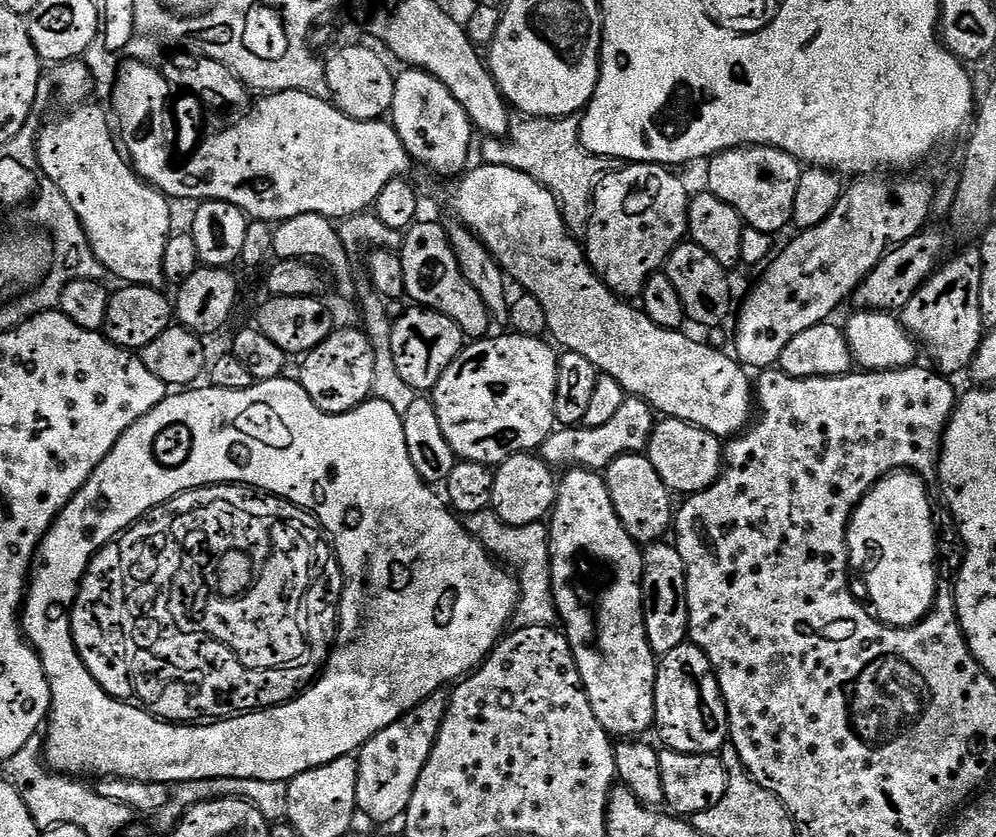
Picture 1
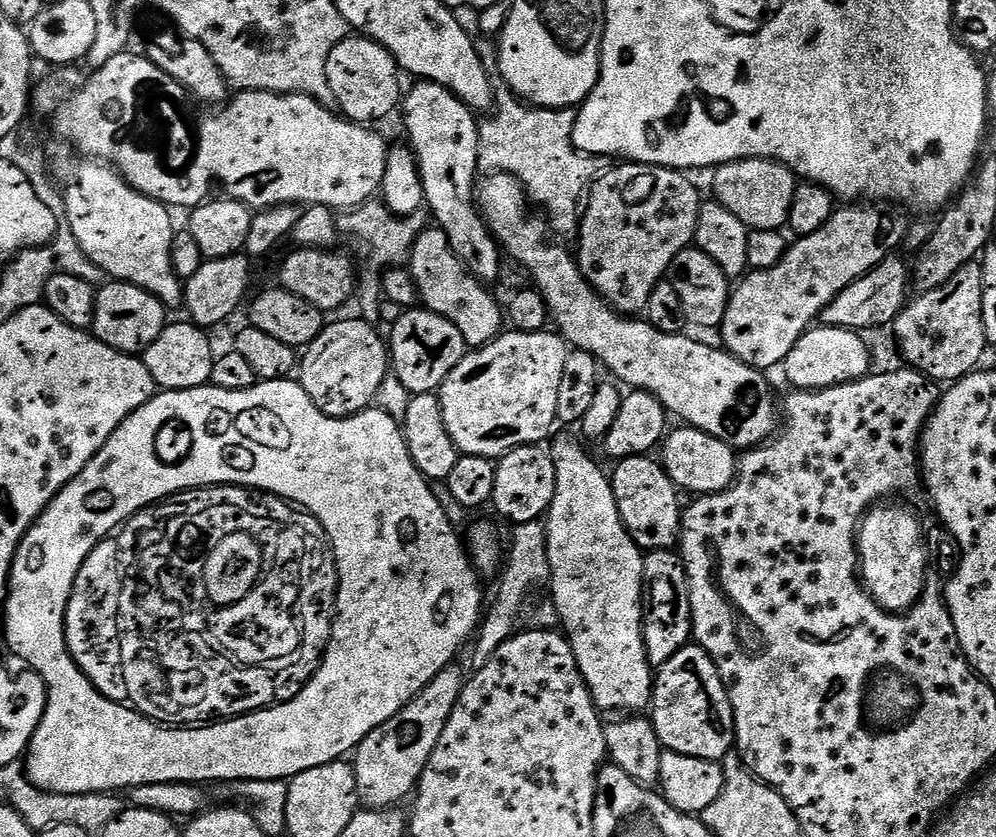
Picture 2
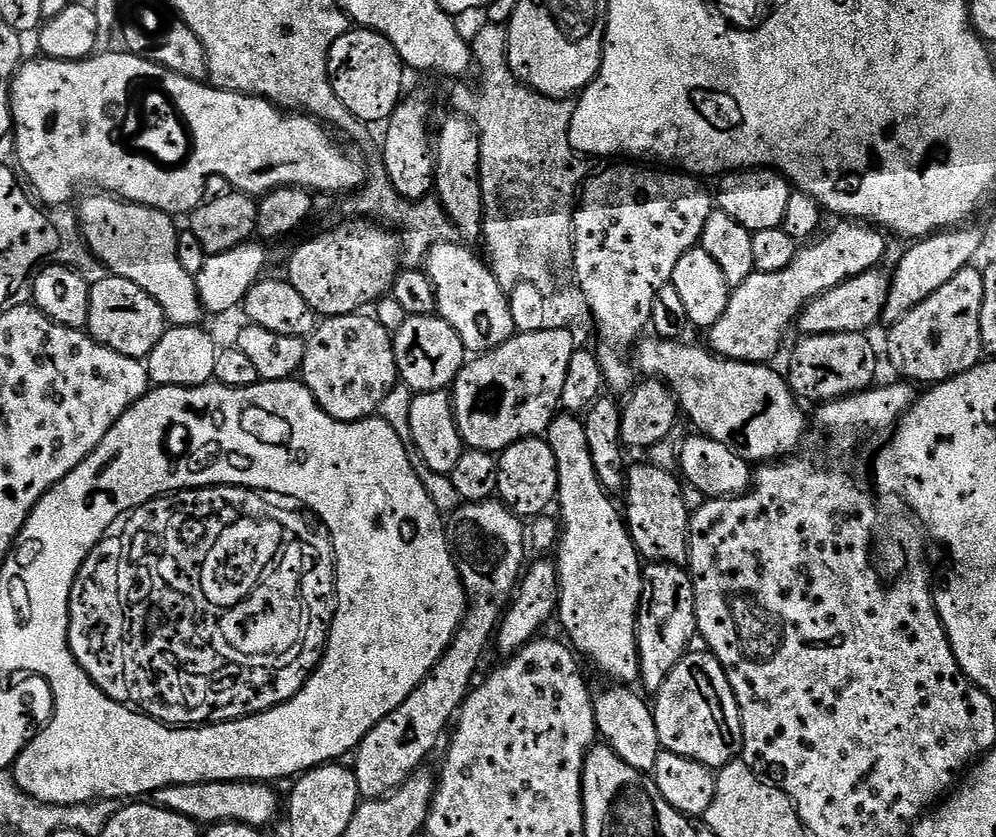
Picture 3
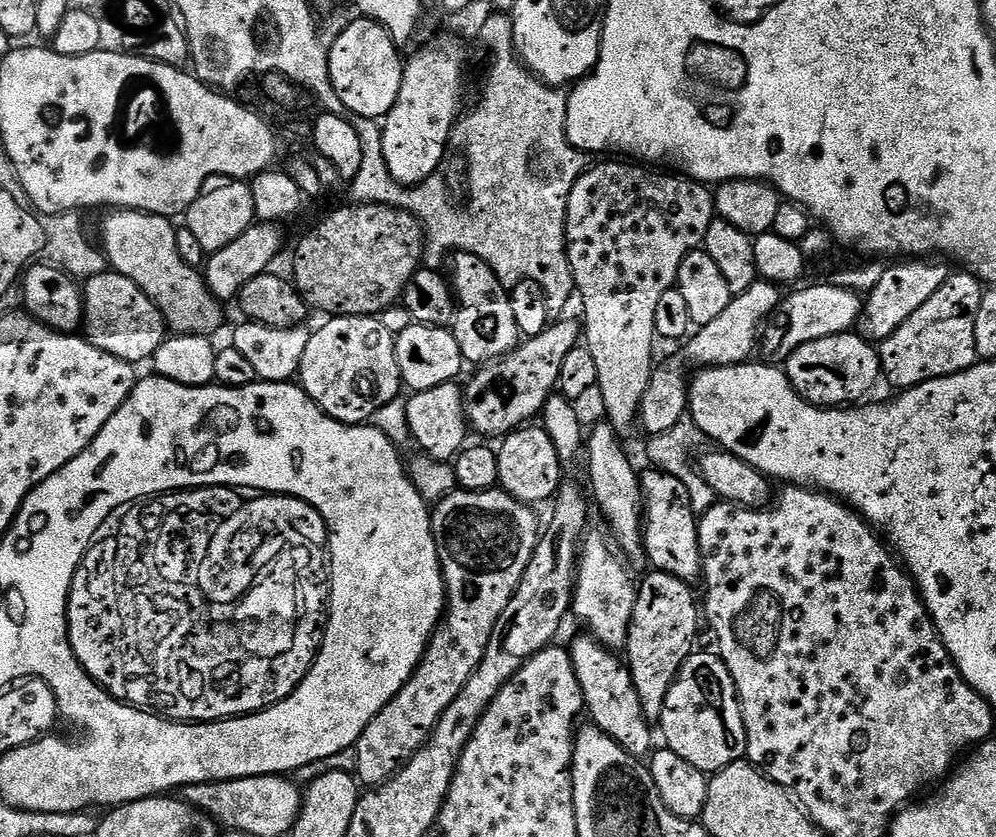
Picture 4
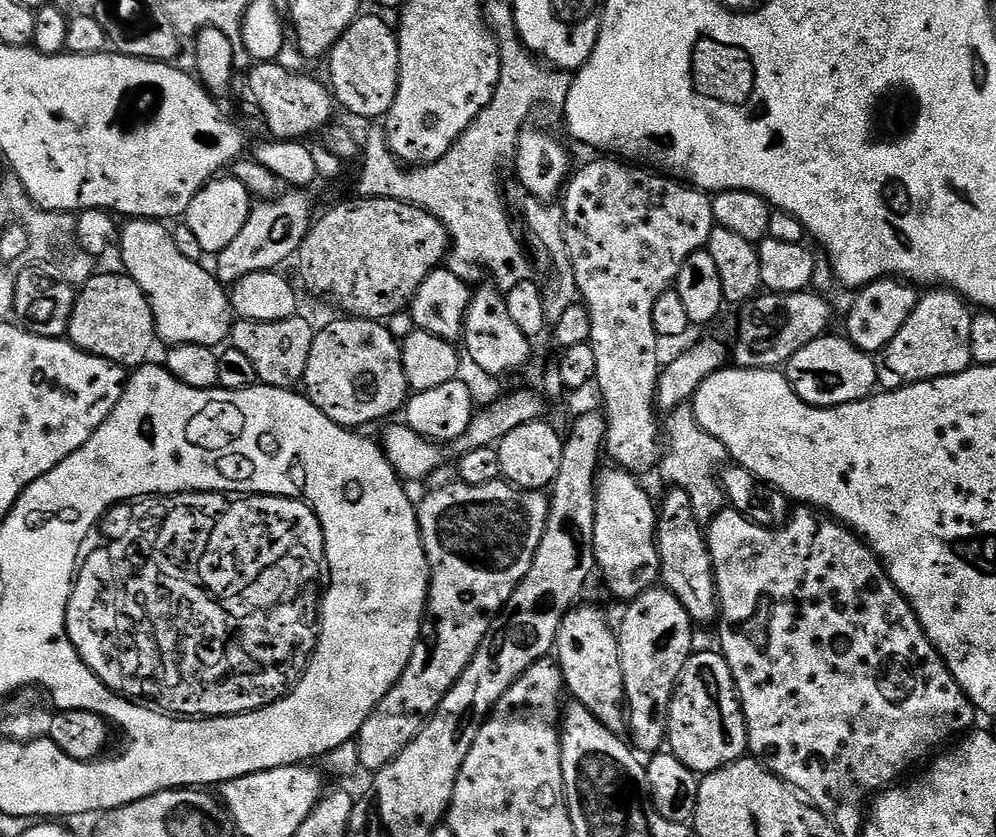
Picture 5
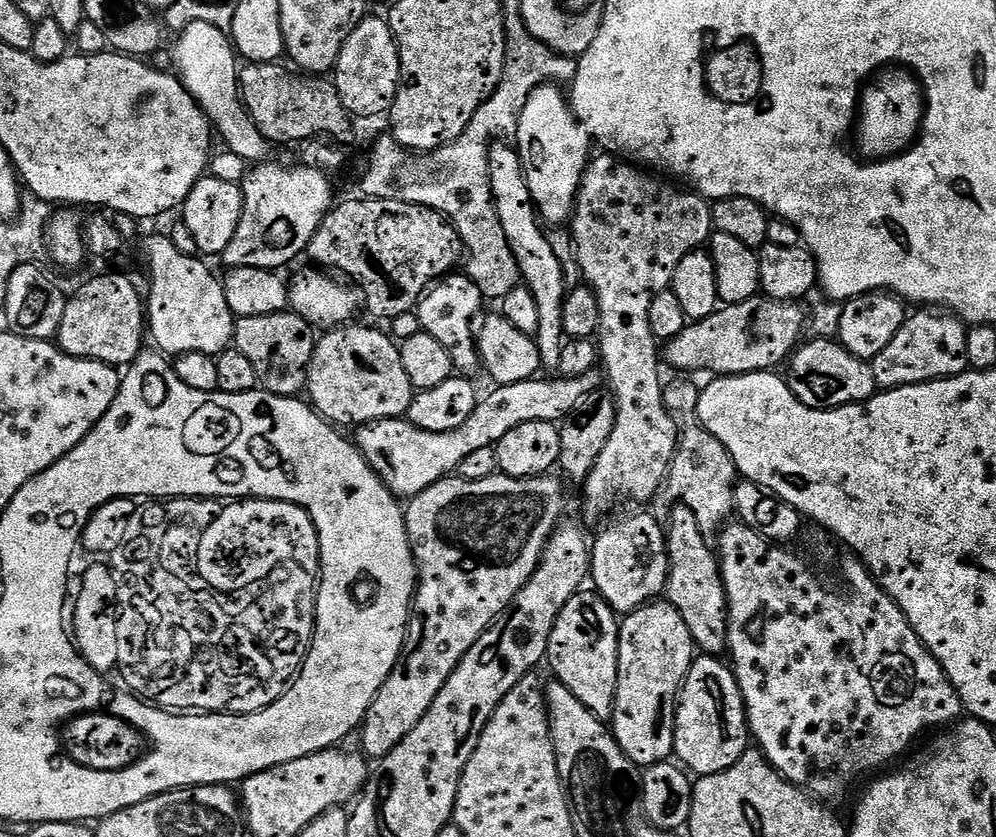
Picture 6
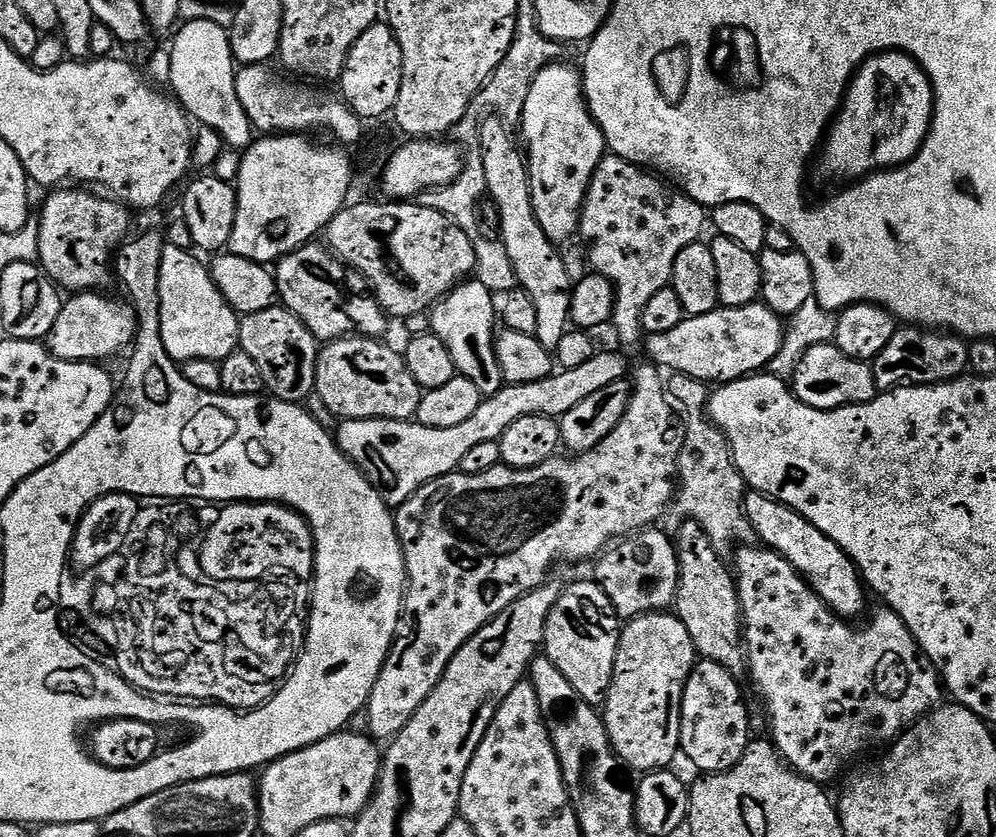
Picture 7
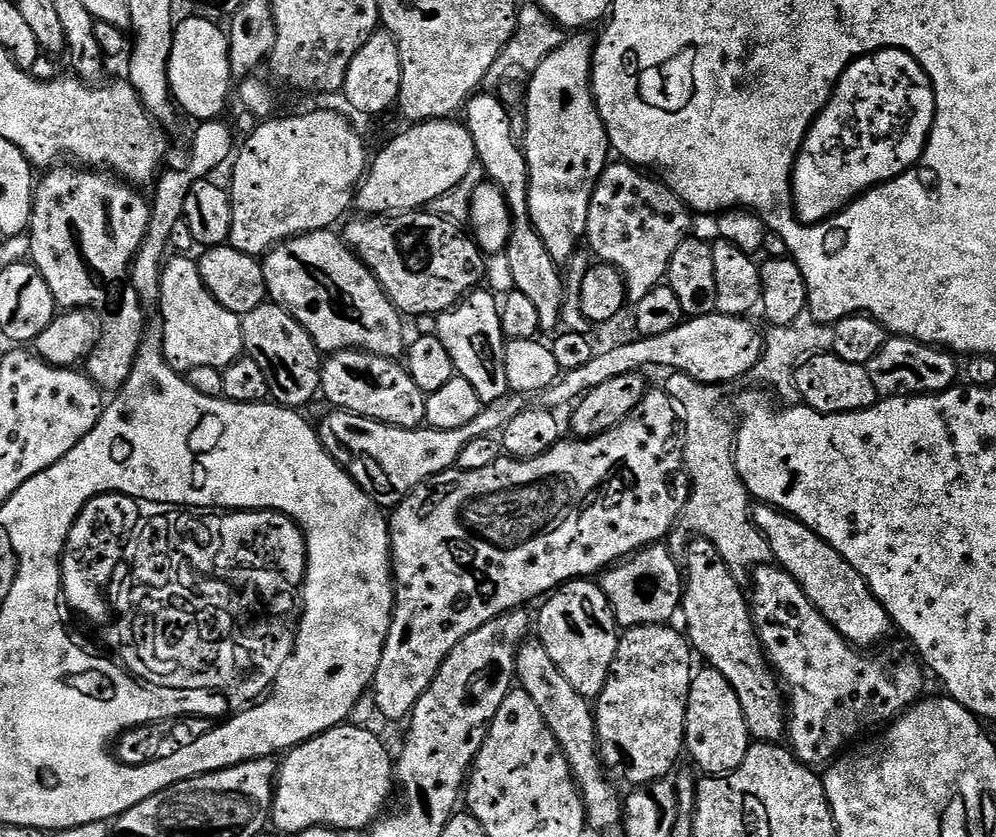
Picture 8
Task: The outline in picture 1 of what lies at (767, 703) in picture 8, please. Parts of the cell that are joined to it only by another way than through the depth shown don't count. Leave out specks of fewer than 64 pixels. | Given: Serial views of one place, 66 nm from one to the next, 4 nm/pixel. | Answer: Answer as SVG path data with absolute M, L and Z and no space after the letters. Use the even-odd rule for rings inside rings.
M631 452L625 456L614 458L614 462L610 462L610 466L603 473L603 477L608 484L610 498L614 502L614 510L618 514L622 526L626 526L630 538L634 538L637 544L641 546L647 546L663 541L667 537L664 536L667 532L669 535L674 524L674 504L672 508L674 496L668 491L666 482L662 482L662 478L658 478L658 470L654 470L654 462L650 462L650 458L646 454Z

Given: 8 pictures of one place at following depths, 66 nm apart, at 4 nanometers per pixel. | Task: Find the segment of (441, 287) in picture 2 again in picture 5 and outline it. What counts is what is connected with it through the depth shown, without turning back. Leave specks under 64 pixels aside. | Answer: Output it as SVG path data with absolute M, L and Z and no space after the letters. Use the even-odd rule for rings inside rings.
M495 286L488 288L476 288L472 294L472 301L468 307L468 313L464 319L464 335L462 348L468 356L484 372L492 376L504 376L507 372L516 372L532 356L533 341L518 325L511 320L506 310L504 301L505 293Z

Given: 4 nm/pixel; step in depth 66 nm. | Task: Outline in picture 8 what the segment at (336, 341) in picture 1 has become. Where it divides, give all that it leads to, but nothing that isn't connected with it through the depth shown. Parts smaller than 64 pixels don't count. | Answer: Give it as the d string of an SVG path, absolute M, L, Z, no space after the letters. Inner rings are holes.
M359 350L331 353L323 361L320 369L320 392L332 403L333 409L353 412L395 428L421 427L425 423L426 394L416 385L407 367L403 363L396 363L400 362L386 356L375 356Z

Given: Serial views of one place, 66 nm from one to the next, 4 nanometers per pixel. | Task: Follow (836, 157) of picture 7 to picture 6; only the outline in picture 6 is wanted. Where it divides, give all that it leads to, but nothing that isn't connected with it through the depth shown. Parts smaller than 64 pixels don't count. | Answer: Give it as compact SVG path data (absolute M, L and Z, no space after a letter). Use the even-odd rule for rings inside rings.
M888 68L872 78L861 93L854 144L868 160L887 159L910 148L919 135L924 116L924 95L918 79L901 68Z

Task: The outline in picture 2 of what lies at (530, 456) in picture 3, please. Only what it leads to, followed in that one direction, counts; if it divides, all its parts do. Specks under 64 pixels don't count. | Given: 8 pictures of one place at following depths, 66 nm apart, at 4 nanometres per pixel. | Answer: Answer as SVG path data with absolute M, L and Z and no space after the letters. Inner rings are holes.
M527 444L521 448L510 450L499 457L494 478L494 494L491 507L513 525L534 522L547 513L550 502L554 498L554 462L551 451L539 444Z

